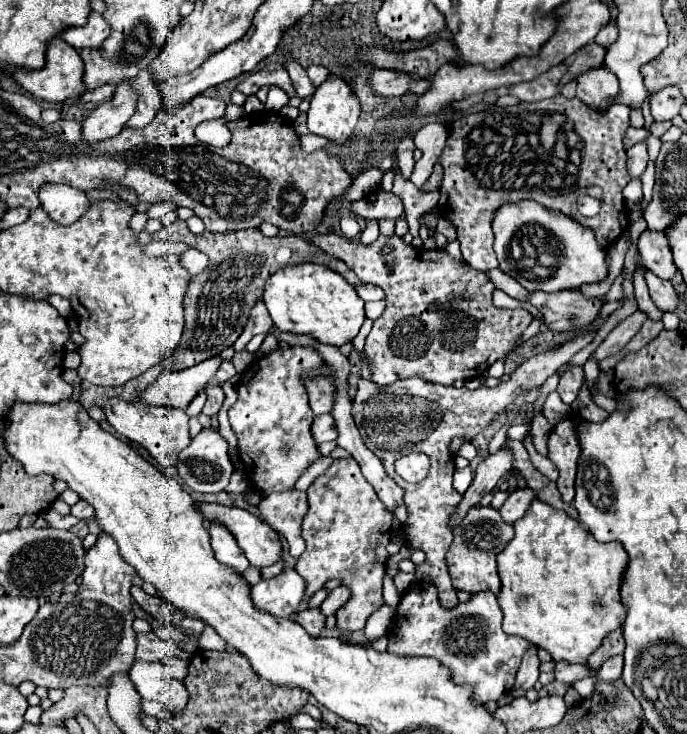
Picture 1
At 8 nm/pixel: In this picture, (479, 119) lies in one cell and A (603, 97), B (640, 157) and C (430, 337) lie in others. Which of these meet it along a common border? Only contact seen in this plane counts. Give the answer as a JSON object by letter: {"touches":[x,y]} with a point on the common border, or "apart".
{"A":{"touches":[590,106]},"B":{"touches":[626,165]},"C":{"touches":[473,267]}}

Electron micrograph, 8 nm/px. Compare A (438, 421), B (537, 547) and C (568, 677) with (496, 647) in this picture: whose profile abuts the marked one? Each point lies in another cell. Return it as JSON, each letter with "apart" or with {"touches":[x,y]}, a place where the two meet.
{"A":{"touches":[437,594]},"B":{"touches":[502,626]},"C":"apart"}

